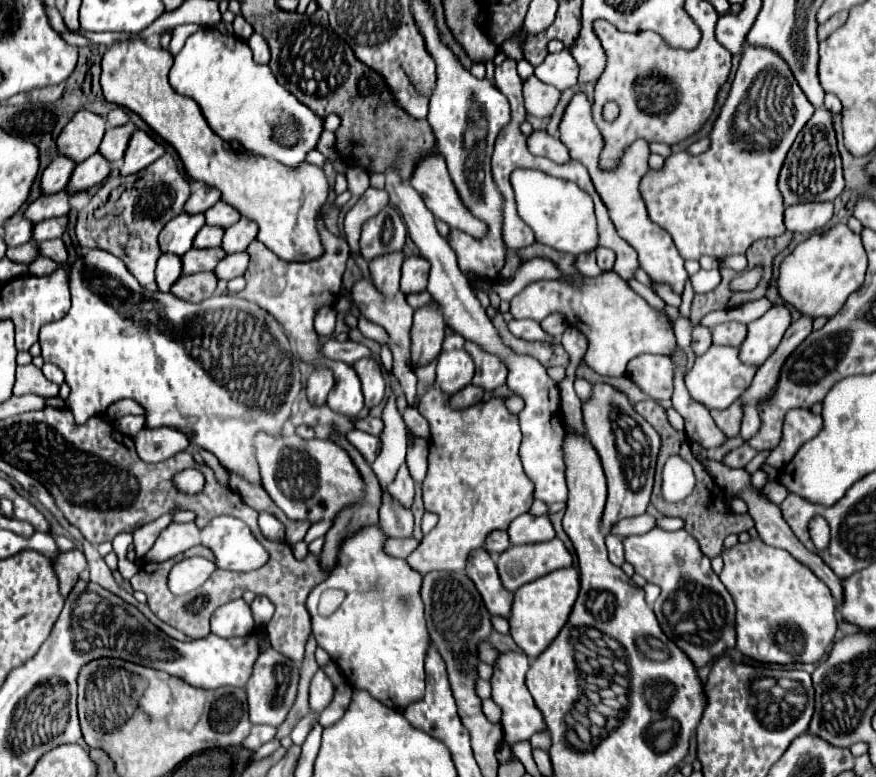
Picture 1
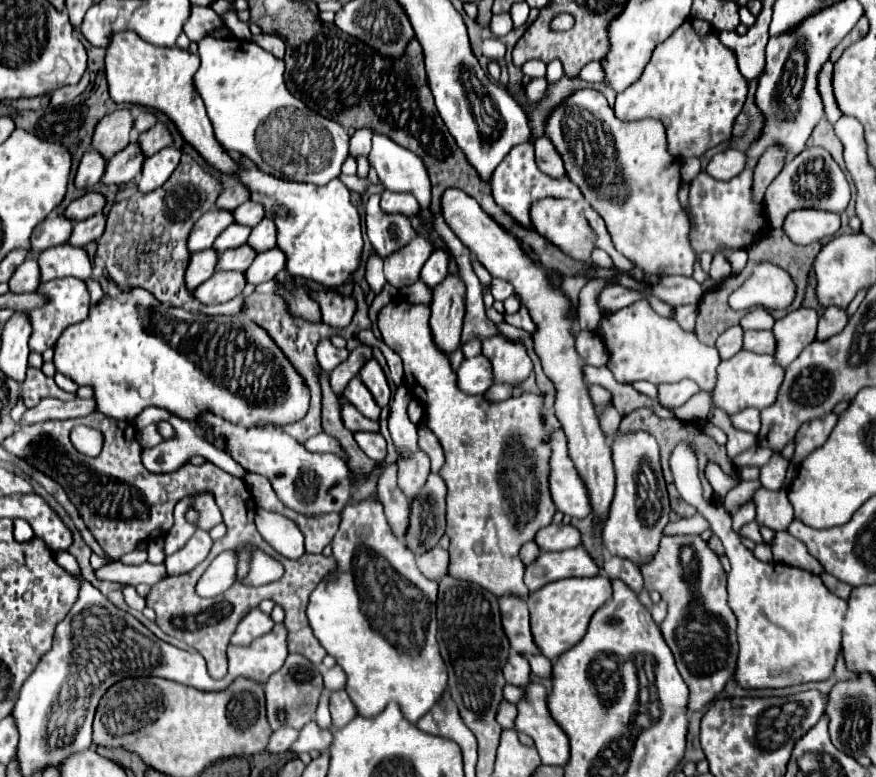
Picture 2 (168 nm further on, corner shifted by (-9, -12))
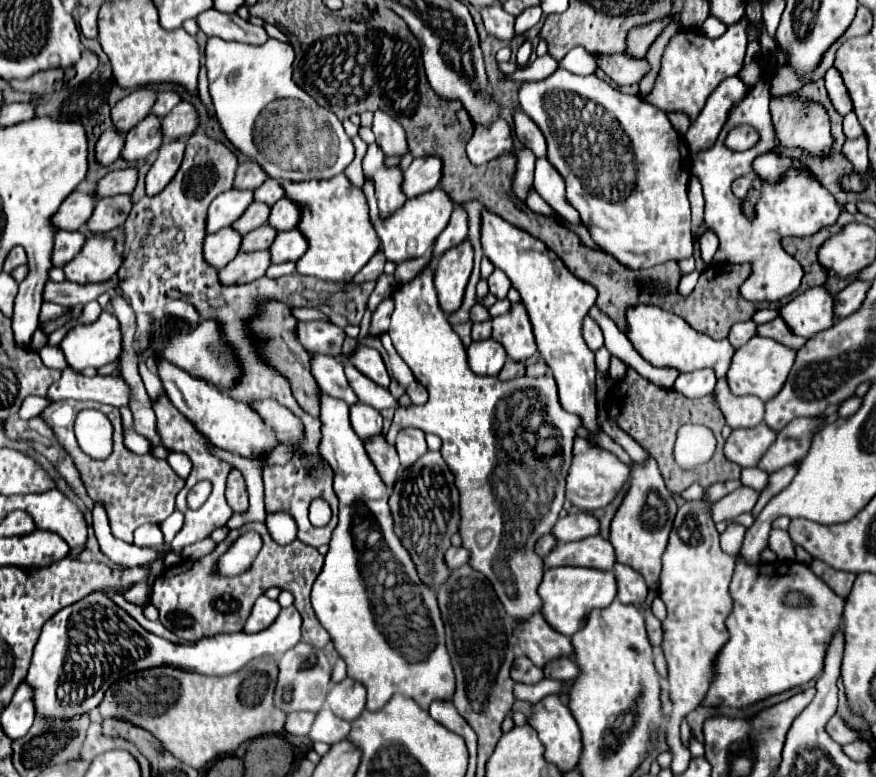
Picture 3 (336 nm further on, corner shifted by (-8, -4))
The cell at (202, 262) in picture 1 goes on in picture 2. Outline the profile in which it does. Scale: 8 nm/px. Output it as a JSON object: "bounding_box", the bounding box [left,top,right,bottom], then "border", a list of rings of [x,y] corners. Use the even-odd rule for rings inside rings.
{"bounding_box":[216,244,254,270],"border":[[[242,244],[238,248],[226,250],[220,254],[216,270],[246,270],[254,262],[254,248],[248,248],[248,244]]]}

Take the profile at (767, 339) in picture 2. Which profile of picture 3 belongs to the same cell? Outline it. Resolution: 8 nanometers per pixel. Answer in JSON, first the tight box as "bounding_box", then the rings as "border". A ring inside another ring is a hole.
{"bounding_box":[757,318,805,350],"border":[[[775,318],[775,320],[767,322],[767,324],[757,326],[757,334],[759,334],[759,336],[767,336],[767,338],[775,338],[777,342],[789,346],[791,350],[801,348],[801,344],[805,342],[805,340],[801,340],[799,336],[793,336],[791,330],[787,328],[787,324],[785,324],[781,318]]]}

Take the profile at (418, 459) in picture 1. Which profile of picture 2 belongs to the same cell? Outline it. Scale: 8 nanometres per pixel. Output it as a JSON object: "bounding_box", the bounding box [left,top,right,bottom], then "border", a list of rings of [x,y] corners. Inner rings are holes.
{"bounding_box":[418,428,444,472],"border":[[[420,428],[418,434],[420,434],[418,448],[422,448],[422,452],[426,452],[428,458],[432,460],[432,472],[438,472],[444,464],[444,454],[442,454],[442,446],[438,438],[428,428]]]}

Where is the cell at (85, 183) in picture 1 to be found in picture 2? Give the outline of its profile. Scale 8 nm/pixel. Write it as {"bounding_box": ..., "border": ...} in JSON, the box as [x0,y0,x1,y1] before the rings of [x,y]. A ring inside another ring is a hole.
{"bounding_box":[102,138,146,184],"border":[[[132,138],[130,144],[122,150],[116,152],[106,166],[106,172],[102,176],[104,184],[126,184],[132,182],[140,172],[146,156],[142,156],[142,150],[138,148],[138,140]]]}

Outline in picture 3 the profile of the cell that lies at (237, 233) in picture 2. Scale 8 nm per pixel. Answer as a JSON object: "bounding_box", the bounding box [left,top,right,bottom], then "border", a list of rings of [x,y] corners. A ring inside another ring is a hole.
{"bounding_box":[233,202,269,236],"border":[[[253,202],[253,204],[243,212],[243,216],[233,222],[233,228],[235,228],[241,236],[245,236],[245,232],[251,232],[253,228],[259,228],[261,224],[265,224],[265,222],[267,222],[267,216],[269,216],[269,206],[267,206],[267,204],[257,204],[257,202]]]}

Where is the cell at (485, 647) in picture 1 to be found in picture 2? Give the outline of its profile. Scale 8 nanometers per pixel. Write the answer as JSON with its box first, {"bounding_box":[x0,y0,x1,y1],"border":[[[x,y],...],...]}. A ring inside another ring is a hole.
{"bounding_box":[504,652,530,686],"border":[[[516,652],[510,654],[508,658],[508,664],[504,666],[504,678],[508,684],[514,684],[514,686],[526,686],[530,684],[530,664],[524,656],[518,656]]]}

